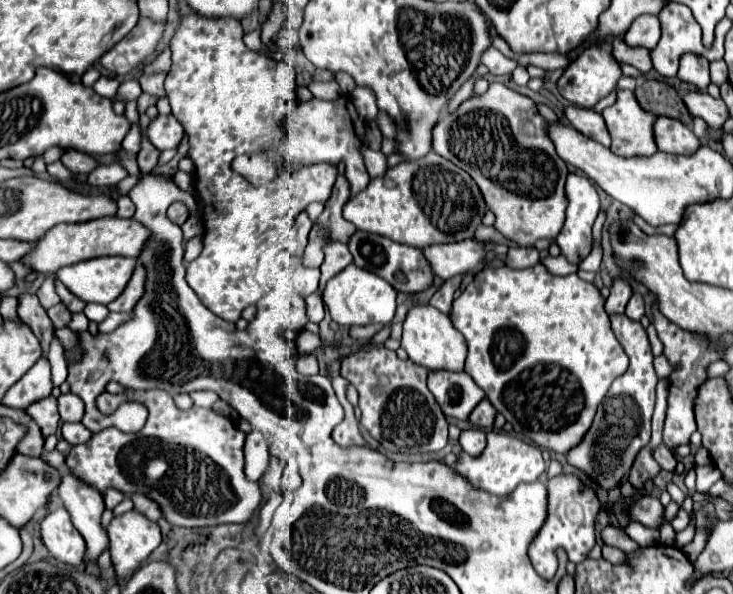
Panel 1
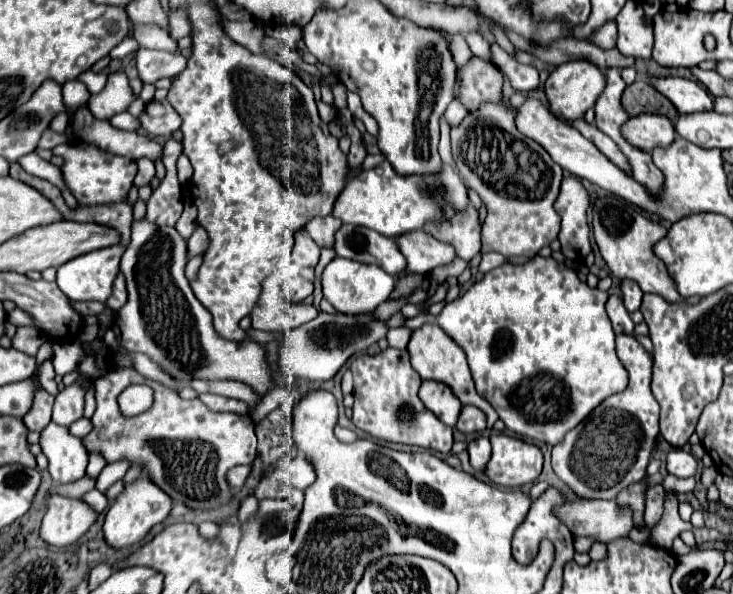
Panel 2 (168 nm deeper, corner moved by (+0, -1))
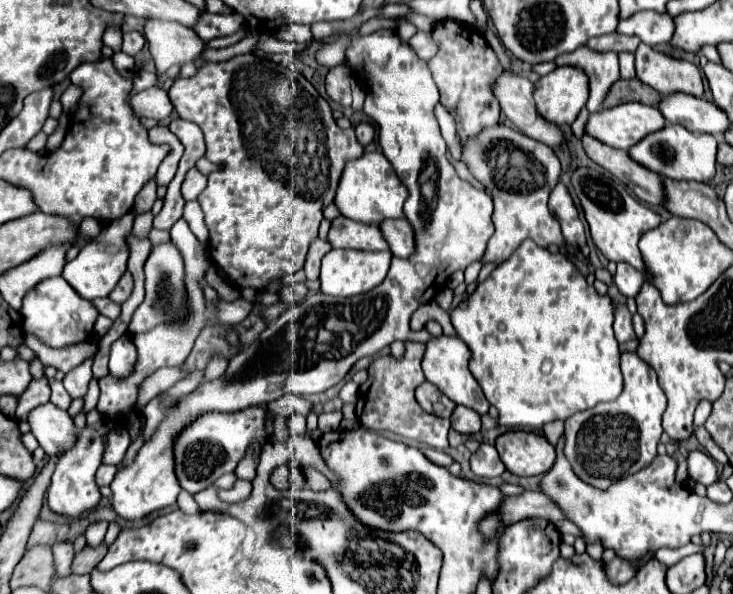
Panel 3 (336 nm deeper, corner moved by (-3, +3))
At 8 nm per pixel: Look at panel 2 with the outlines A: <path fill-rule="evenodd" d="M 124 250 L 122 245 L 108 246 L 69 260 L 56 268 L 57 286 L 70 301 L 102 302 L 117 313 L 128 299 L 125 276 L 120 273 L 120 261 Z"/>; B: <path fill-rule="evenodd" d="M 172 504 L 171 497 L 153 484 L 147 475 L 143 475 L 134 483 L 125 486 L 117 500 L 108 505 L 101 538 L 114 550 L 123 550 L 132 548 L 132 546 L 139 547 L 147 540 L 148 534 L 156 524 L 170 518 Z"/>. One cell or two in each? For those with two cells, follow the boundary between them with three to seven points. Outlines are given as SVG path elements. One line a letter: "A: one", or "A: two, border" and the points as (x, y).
A: two, border (119, 272), (113, 280), (108, 298), (103, 302)
B: one

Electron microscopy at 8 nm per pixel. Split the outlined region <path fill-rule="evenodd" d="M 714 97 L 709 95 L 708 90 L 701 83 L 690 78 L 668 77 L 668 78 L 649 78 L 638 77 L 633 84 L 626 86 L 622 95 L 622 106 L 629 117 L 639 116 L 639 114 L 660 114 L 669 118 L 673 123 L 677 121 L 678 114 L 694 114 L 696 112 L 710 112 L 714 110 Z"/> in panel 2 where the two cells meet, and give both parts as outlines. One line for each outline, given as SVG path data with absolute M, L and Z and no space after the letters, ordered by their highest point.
M638 77L633 84L625 87L622 106L626 113L629 113L629 117L647 113L660 114L669 118L673 123L678 118L675 105L643 77Z
M652 77L648 79L648 82L651 82L663 96L675 105L678 114L694 114L714 110L714 97L709 95L708 90L701 83L692 78Z

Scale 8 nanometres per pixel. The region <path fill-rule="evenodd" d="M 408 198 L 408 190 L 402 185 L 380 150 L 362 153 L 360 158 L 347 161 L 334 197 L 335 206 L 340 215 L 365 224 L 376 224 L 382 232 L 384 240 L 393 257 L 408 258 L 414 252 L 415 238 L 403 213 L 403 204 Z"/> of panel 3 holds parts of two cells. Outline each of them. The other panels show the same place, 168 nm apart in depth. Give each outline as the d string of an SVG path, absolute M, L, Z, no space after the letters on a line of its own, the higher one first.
M380 150L362 153L360 158L347 161L334 197L340 215L365 224L380 224L383 220L404 218L403 204L408 190L402 185Z
M406 217L383 220L377 226L388 243L389 252L393 257L411 257L415 249L415 238Z

